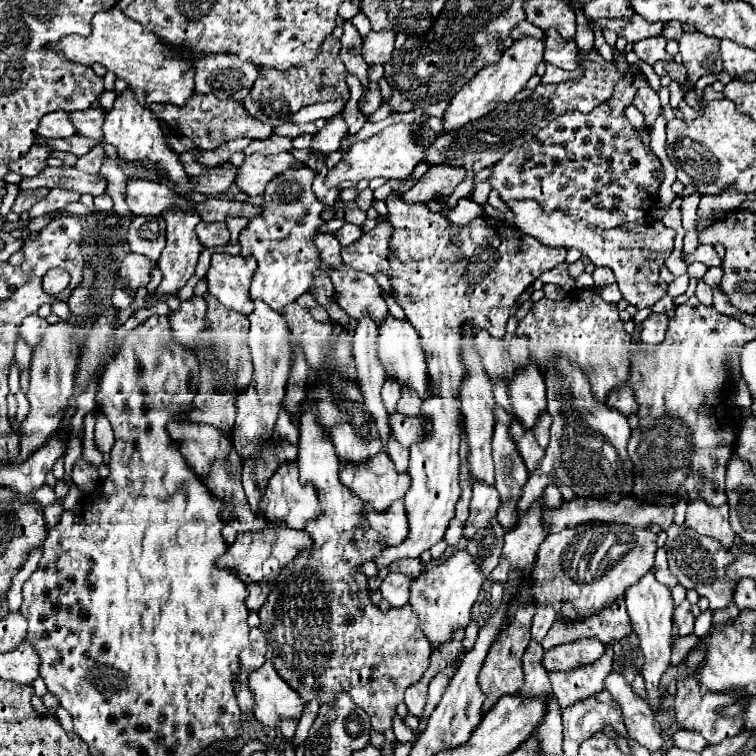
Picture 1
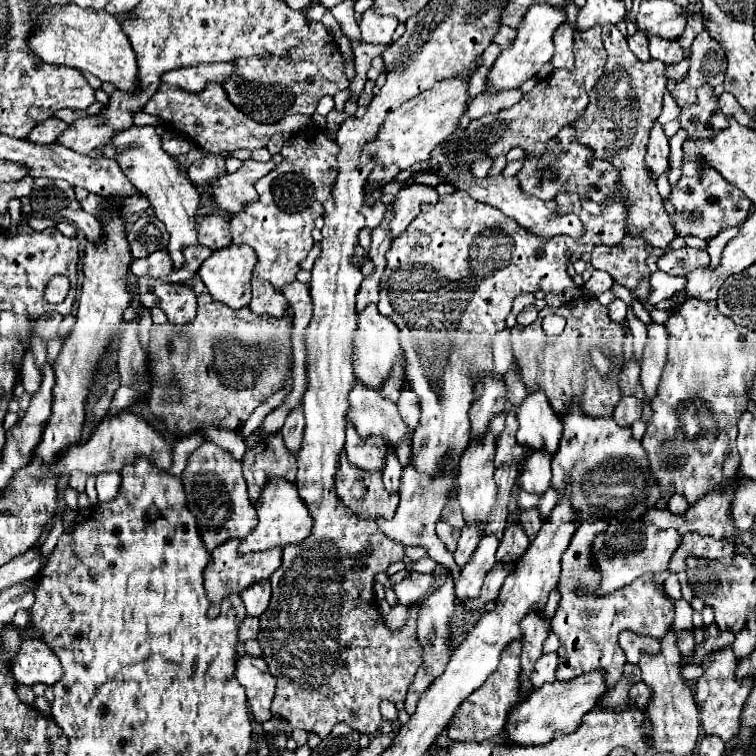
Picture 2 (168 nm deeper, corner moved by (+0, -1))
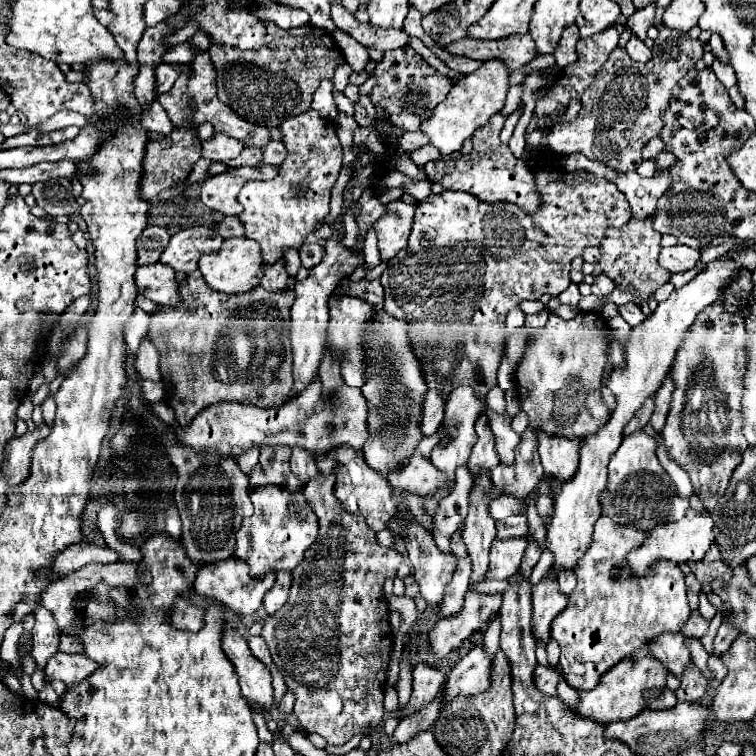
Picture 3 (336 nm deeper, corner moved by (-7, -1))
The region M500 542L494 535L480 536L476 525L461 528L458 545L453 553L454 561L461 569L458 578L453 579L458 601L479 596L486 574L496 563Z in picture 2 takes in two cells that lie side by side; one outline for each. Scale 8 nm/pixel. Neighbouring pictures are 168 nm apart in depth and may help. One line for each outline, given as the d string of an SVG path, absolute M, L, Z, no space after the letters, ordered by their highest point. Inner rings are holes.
M476 525L465 526L461 528L461 534L458 541L456 551L453 553L454 561L459 569L463 569L477 549L478 542L481 536L479 535L479 527Z
M494 535L481 536L477 549L470 556L468 564L459 571L458 578L453 579L458 601L472 600L479 596L486 574L496 563L496 552L500 542L501 540Z

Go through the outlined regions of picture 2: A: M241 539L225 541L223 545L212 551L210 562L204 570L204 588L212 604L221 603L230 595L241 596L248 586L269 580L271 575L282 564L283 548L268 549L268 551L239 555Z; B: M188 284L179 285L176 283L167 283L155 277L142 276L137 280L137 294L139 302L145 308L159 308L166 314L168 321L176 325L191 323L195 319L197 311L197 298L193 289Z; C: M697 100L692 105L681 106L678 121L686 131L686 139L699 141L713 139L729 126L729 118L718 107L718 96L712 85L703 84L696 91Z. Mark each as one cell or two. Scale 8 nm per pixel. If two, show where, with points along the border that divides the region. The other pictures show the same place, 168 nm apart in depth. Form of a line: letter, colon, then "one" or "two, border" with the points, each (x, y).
A: one
B: one
C: one

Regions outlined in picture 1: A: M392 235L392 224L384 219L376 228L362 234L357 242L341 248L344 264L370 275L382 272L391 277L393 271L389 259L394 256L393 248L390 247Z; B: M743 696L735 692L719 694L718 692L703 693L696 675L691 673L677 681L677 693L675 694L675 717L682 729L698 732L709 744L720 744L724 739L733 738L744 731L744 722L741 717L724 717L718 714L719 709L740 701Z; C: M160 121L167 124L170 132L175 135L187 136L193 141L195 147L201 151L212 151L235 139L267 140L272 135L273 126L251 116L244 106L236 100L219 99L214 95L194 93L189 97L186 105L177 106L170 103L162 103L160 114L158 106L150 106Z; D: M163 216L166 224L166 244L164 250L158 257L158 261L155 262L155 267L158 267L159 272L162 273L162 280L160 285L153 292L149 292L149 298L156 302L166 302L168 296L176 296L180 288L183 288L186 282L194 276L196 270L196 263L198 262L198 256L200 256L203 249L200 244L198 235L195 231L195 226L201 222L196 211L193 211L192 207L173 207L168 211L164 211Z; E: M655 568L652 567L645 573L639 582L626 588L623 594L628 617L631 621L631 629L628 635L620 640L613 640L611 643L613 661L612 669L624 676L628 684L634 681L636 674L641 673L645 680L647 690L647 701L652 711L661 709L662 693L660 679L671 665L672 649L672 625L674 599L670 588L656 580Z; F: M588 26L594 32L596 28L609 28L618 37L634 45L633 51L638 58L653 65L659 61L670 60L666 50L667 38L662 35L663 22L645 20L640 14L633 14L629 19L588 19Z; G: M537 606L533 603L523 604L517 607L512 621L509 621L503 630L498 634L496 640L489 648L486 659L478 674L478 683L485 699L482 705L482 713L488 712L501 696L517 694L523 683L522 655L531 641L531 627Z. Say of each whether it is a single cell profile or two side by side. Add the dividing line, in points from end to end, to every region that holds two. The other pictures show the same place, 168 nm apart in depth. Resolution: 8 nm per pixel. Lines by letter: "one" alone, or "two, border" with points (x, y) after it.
A: one
B: one
C: one
D: one
E: two, border (631, 629), (639, 640), (640, 652), (643, 656), (641, 672)
F: two, border (661, 34), (639, 39), (633, 44)
G: one

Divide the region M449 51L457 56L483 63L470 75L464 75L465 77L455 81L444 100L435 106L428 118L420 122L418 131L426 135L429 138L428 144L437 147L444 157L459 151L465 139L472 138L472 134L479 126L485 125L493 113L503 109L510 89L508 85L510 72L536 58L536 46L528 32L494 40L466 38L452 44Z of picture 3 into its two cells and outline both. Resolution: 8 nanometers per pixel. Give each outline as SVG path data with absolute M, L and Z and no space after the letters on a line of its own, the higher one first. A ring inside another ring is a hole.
M528 32L494 40L466 38L466 40L459 40L452 44L449 51L457 56L482 62L501 61L510 72L536 58L536 46Z
M498 60L485 61L476 71L464 76L454 82L449 94L435 106L428 118L420 122L418 129L429 138L428 144L437 147L444 157L459 151L465 139L472 138L479 126L485 125L493 113L503 109L510 89L510 70Z

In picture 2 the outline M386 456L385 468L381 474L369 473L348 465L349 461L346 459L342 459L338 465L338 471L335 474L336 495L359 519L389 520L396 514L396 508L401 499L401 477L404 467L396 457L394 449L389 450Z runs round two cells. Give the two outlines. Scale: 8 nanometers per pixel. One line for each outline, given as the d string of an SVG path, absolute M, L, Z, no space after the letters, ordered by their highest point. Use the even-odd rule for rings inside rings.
M391 449L386 453L385 468L381 473L382 481L386 490L391 493L401 492L401 477L403 466L395 455L395 450Z
M342 459L335 474L335 491L340 501L359 519L394 517L400 493L388 492L378 472L363 471L348 462Z

